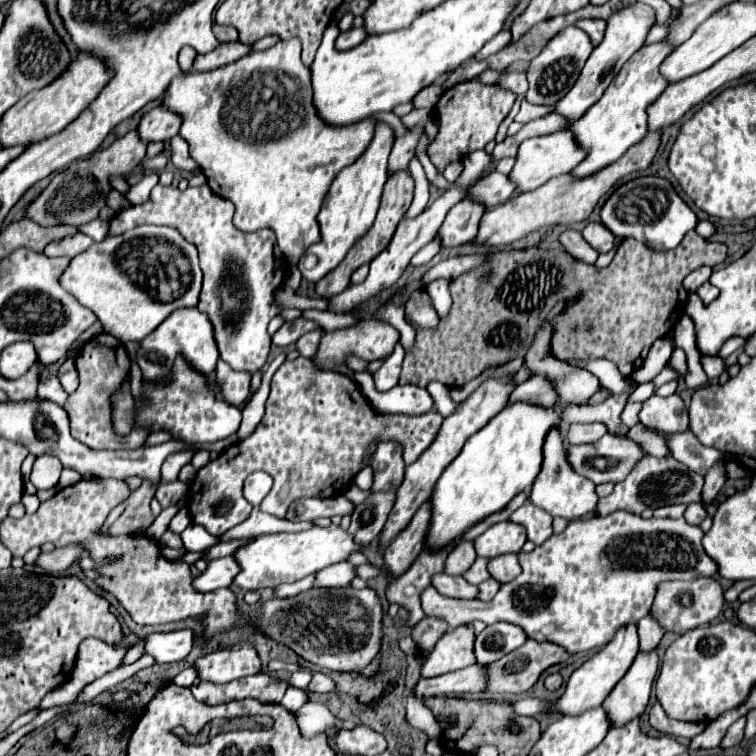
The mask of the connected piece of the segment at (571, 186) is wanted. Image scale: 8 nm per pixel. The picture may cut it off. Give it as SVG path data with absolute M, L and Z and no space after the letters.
M648 131L646 137L640 143L636 143L634 147L630 147L618 161L614 161L612 165L600 169L598 173L594 173L590 177L576 179L574 175L566 173L566 175L550 179L546 185L542 185L534 191L514 195L504 205L488 209L486 215L482 215L482 223L480 223L480 231L476 235L476 243L478 245L490 245L490 247L502 247L502 245L510 245L512 241L522 239L530 231L536 231L544 225L554 225L554 223L572 225L572 223L580 223L580 221L588 219L590 213L594 211L598 199L606 191L610 191L620 179L624 179L626 175L630 175L634 171L644 171L644 169L650 167L656 151L660 147L660 137L662 137L662 131Z

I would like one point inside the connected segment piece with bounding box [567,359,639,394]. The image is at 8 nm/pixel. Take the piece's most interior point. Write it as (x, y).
(608, 374)

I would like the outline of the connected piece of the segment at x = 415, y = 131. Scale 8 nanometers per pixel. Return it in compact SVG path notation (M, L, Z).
M416 125L416 127L408 127L402 137L396 137L392 153L390 153L390 161L388 161L390 173L408 167L408 161L414 157L414 151L416 151L416 145L418 145L422 133L424 133L424 127Z

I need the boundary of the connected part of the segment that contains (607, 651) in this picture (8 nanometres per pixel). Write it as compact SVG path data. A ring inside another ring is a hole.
M628 623L624 627L620 627L620 631L616 631L616 635L612 637L612 641L600 649L594 657L590 657L590 661L586 661L582 667L578 667L568 685L566 685L566 691L564 695L556 701L556 703L546 703L546 701L540 701L540 699L522 699L522 701L516 701L514 703L514 713L516 715L536 715L536 713L542 713L542 711L560 711L564 715L580 715L582 711L586 709L592 709L592 707L600 707L602 701L608 697L608 693L614 689L614 685L626 675L626 671L630 669L636 653L638 653L638 629L636 629L636 623Z

